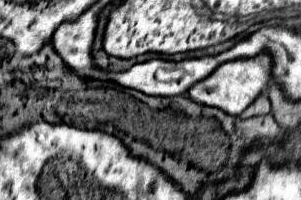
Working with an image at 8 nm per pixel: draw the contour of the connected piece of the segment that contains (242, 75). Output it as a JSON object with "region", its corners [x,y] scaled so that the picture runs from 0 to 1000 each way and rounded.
{"region":[[[894,255],[860,265],[854,285],[821,285],[821,295],[787,295],[787,305],[754,305],[734,315],[681,405],[661,405],[641,425],[621,475],[674,525],[694,535],[728,535],[767,575],[794,575],[907,395],[907,285],[894,285]]]}

